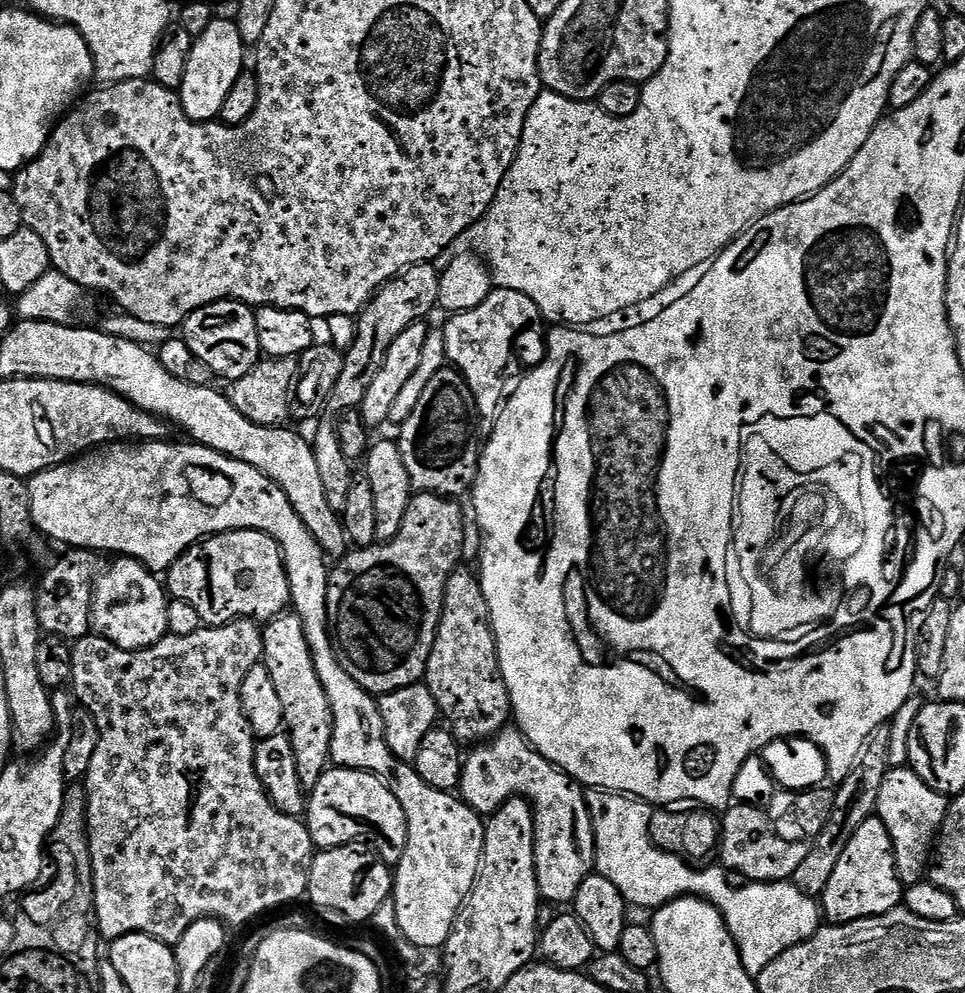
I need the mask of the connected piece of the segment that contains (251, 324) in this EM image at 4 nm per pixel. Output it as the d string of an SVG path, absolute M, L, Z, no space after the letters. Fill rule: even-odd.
M219 300L194 310L184 319L182 337L197 358L210 368L213 377L220 378L221 376L224 382L242 378L242 374L250 374L250 370L262 359L255 311L240 300Z

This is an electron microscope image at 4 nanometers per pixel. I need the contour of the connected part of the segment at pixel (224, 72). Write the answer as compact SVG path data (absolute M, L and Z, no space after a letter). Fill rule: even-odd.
M214 18L210 26L206 26L206 30L193 39L190 62L186 62L186 78L182 78L182 86L178 90L180 104L191 120L212 122L219 117L226 94L230 94L234 82L238 82L241 72L245 71L244 52L246 46L232 18Z

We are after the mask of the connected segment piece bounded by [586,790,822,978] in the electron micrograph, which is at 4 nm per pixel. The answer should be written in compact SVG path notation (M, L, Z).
M592 790L587 793L588 813L594 826L594 842L596 843L595 871L602 878L610 878L614 886L622 894L622 898L628 901L633 909L648 908L655 910L671 900L680 896L698 896L702 900L709 900L722 914L734 942L738 946L738 954L742 958L742 966L753 977L760 976L778 954L790 950L790 946L798 946L812 937L822 927L822 908L813 897L802 894L790 882L748 882L745 888L732 888L727 880L725 869L704 868L699 872L699 867L690 866L689 861L679 860L674 854L663 852L648 836L646 827L645 801L637 800L631 796Z

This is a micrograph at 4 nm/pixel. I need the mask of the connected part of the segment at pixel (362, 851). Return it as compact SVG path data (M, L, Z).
M343 844L333 848L325 848L313 855L308 865L308 891L307 899L312 899L316 908L325 908L328 912L337 912L345 916L352 924L364 924L371 921L378 914L378 906L386 902L392 895L392 882L394 872L389 865L385 864L372 849L365 844Z

